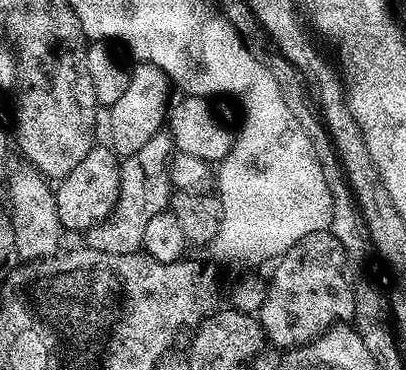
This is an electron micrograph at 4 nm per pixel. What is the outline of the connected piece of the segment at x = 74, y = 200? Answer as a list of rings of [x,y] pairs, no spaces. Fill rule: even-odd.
[[[94,146],[86,154],[84,161],[80,161],[80,165],[76,165],[76,169],[72,169],[72,173],[57,184],[54,196],[58,206],[58,216],[67,232],[90,231],[99,223],[103,223],[118,205],[122,176],[120,159],[109,146],[106,147]]]

